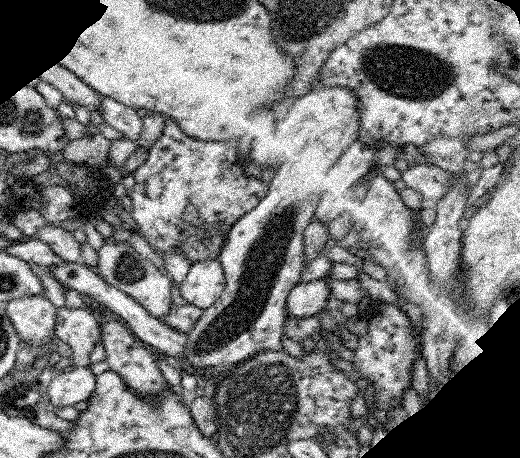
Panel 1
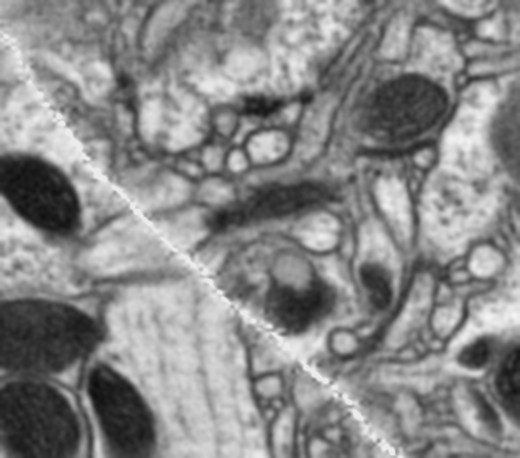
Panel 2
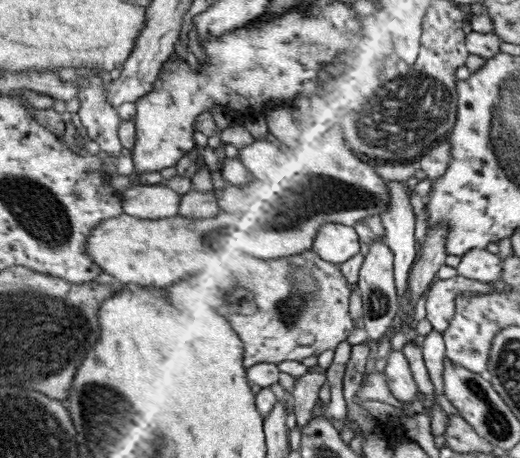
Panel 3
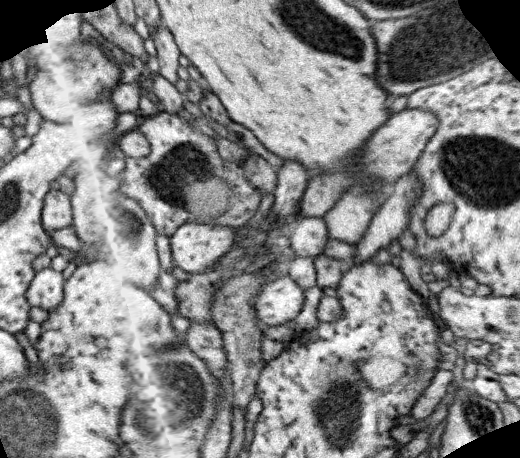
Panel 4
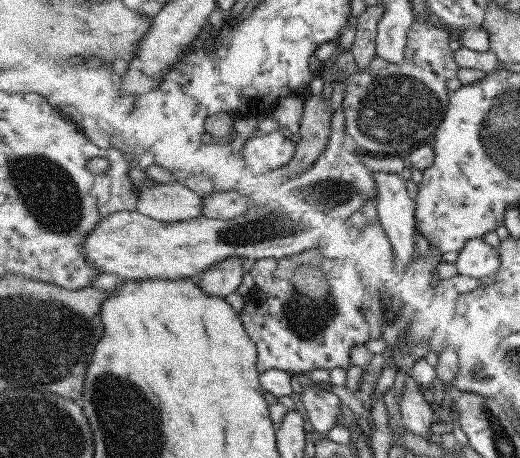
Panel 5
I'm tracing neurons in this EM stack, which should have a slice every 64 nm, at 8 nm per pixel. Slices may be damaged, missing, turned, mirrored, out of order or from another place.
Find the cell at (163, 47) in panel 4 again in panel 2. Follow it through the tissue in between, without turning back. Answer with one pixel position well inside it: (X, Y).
(283, 431)

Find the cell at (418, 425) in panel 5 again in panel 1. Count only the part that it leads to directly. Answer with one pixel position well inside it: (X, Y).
(67, 249)

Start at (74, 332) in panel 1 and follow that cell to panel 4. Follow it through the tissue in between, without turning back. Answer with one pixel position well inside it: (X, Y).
(55, 212)

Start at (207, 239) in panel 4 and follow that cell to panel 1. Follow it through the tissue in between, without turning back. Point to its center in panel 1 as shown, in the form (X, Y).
(202, 283)

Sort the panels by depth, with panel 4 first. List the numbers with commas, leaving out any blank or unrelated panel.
4, 2, 5, 3, 1

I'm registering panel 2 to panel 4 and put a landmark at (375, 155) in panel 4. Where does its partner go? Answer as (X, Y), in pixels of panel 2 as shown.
(137, 249)

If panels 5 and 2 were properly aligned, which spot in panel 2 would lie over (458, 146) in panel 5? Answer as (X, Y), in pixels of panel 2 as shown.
(464, 146)

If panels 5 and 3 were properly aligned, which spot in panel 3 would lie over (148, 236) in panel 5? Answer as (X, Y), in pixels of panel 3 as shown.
(134, 238)

